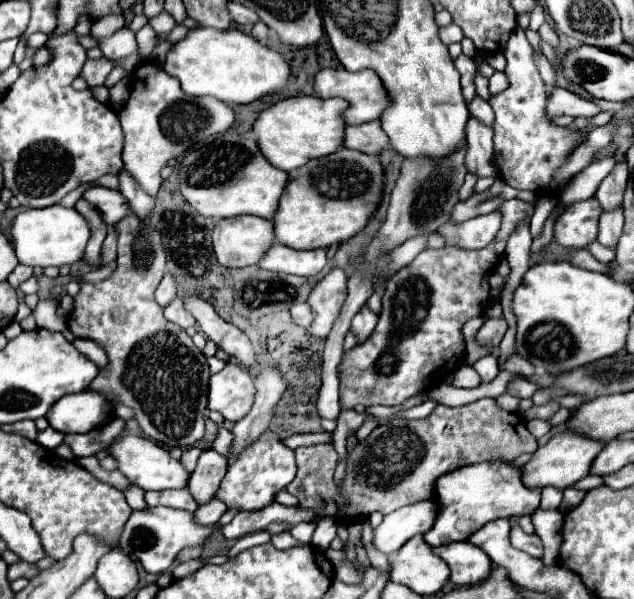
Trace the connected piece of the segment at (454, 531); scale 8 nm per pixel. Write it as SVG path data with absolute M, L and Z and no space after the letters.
M501 459L497 463L459 467L457 471L441 475L435 485L435 497L439 501L439 515L435 527L423 535L431 547L465 541L471 533L493 519L531 515L541 503L541 491L529 491L529 487L521 483L521 469Z

